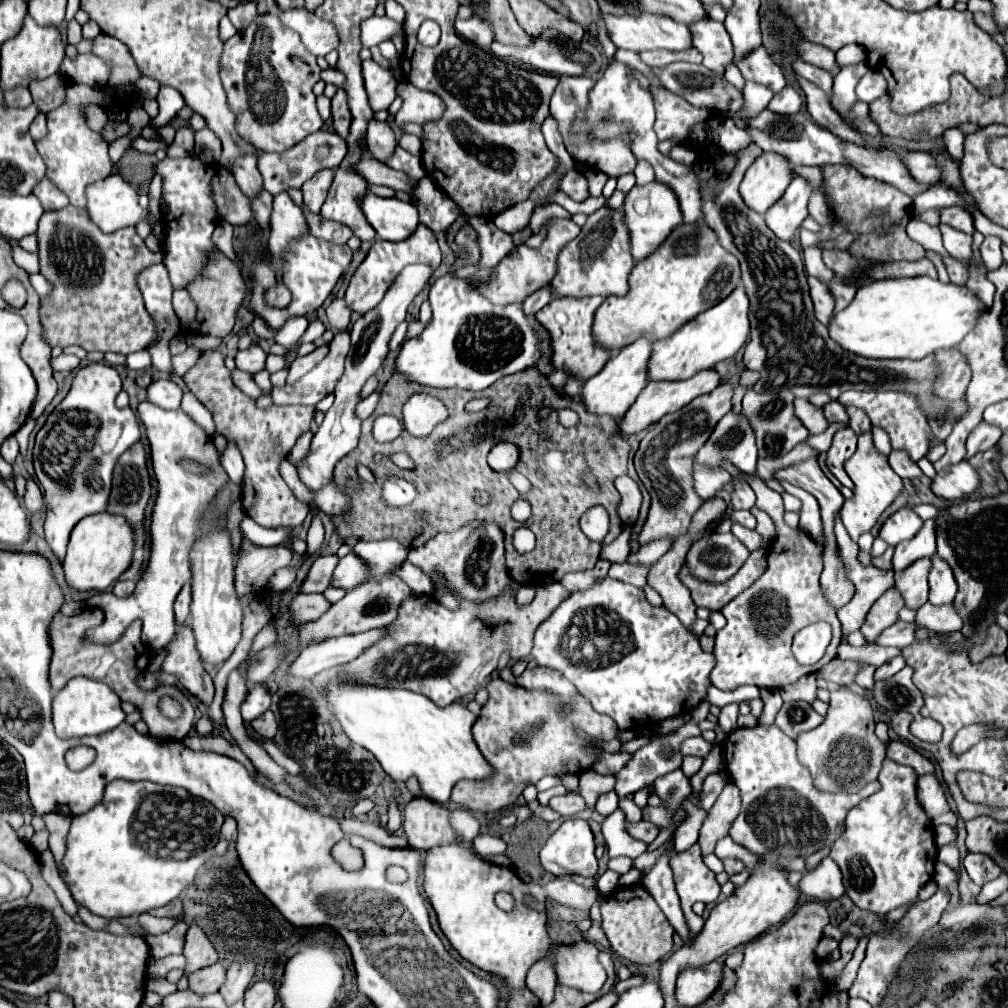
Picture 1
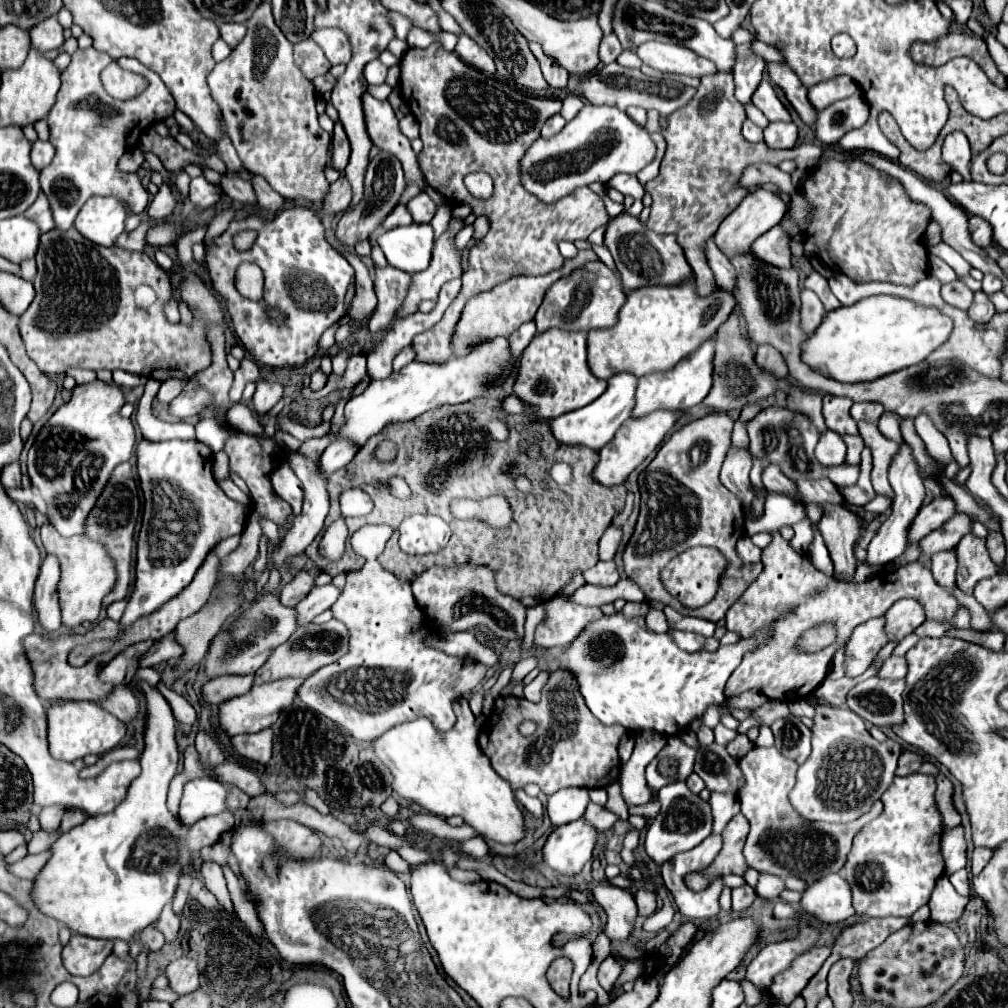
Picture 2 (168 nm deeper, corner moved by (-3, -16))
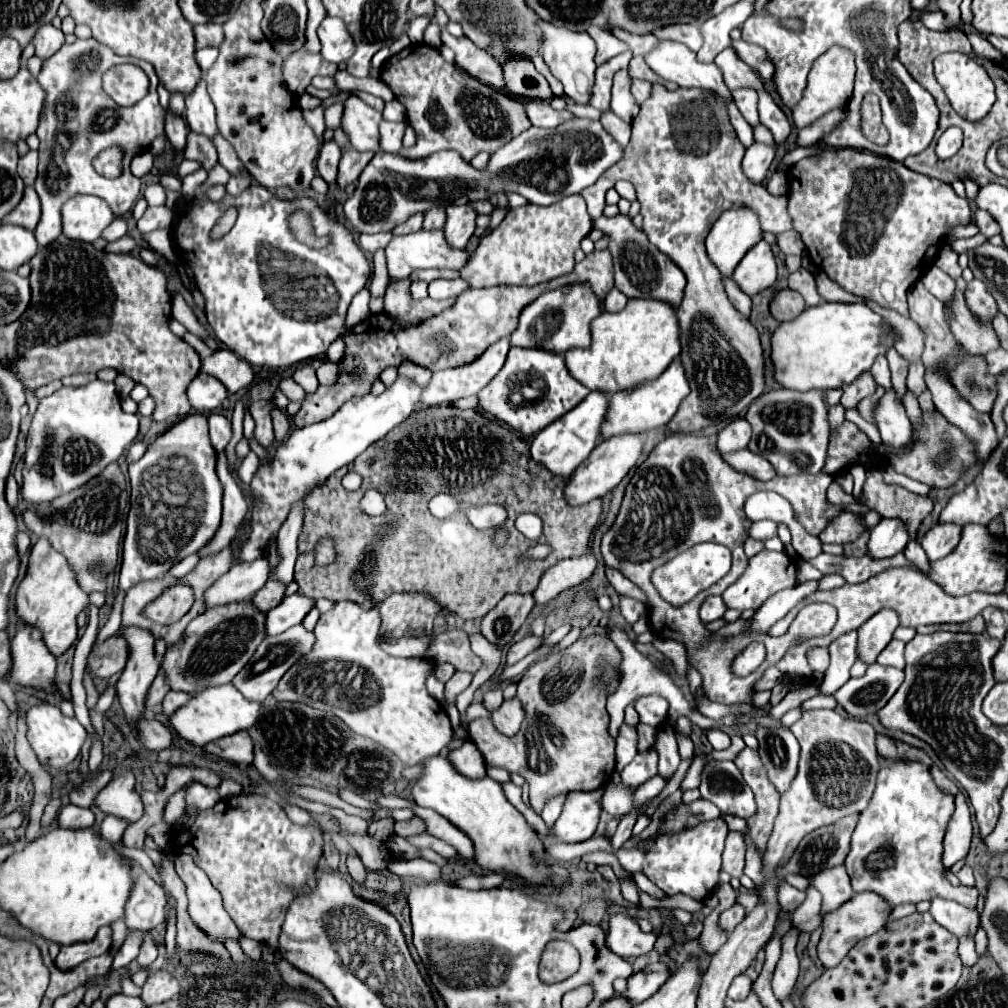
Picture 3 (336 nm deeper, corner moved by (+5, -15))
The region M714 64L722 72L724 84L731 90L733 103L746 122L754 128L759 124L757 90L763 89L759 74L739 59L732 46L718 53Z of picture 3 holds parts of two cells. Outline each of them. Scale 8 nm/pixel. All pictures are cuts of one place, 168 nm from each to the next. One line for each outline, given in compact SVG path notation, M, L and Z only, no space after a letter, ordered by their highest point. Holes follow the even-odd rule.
M732 46L718 53L714 64L722 72L724 84L729 90L743 87L753 87L755 90L763 89L763 81L759 74L739 59Z
M743 87L731 90L731 97L733 103L738 107L746 122L754 128L759 124L759 114L758 114L758 94L757 90L753 87Z

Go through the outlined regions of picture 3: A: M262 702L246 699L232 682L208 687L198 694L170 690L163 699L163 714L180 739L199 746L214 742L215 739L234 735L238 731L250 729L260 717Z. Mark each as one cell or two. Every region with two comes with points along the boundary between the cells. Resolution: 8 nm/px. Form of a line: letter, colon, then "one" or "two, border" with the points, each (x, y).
A: two, border (195, 694), (181, 706), (167, 718)

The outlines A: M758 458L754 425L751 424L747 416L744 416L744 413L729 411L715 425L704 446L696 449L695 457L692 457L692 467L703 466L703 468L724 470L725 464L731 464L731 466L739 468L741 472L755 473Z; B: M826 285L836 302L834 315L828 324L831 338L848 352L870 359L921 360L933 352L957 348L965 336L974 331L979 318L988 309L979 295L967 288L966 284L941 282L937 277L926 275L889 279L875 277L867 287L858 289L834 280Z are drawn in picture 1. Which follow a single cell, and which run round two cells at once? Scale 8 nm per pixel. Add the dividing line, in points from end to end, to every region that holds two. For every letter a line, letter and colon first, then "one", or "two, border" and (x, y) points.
A: one
B: two, border (857, 289), (854, 298), (844, 308), (841, 308), (834, 314)

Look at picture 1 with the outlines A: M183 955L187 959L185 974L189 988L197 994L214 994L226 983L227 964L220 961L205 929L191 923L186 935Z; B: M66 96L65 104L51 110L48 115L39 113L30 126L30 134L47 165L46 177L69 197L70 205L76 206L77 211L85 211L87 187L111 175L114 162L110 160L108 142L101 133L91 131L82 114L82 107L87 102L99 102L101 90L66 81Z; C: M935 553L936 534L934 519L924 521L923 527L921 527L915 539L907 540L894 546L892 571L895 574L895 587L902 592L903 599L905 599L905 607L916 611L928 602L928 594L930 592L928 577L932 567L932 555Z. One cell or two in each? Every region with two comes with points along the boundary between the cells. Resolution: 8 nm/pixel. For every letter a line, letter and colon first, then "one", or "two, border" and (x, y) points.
A: two, border (219, 961), (190, 971), (187, 974)
B: two, border (48, 115), (47, 132), (35, 141)
C: two, border (931, 557), (920, 557), (895, 574)

